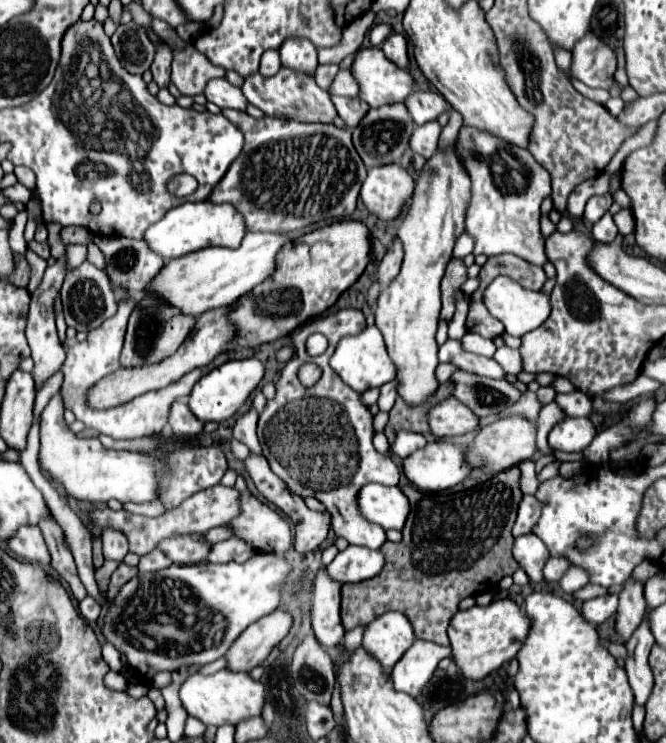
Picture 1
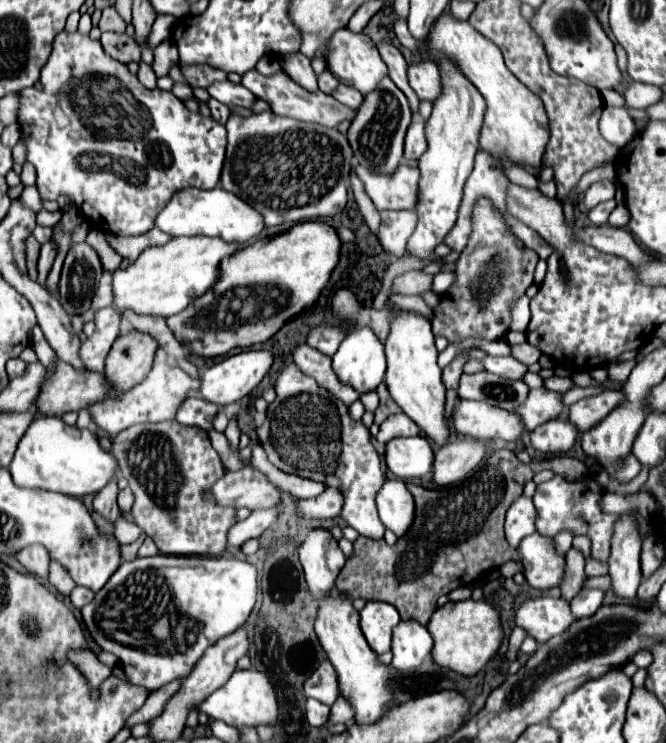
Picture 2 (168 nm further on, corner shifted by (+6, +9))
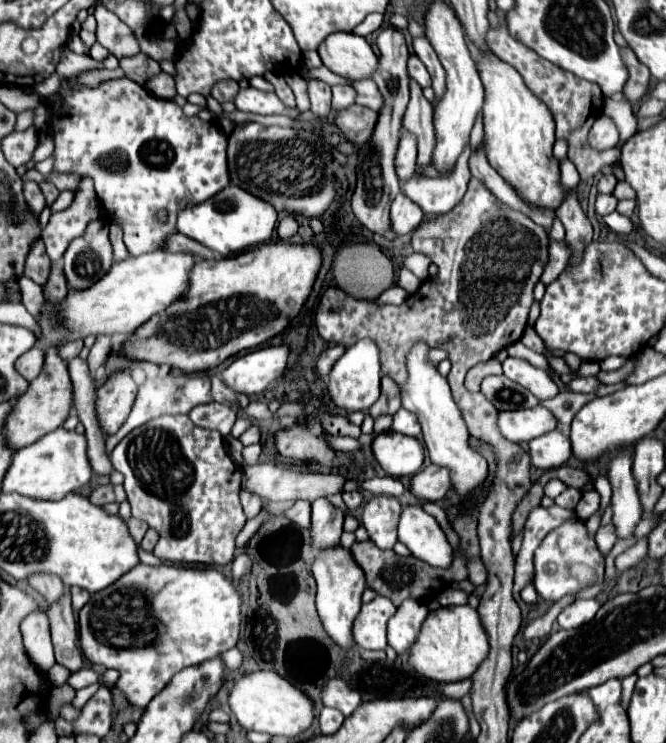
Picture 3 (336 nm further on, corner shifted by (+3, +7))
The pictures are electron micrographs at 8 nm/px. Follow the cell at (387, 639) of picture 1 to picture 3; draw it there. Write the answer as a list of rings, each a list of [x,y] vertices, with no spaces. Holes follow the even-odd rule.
[[[377,595],[371,603],[363,603],[361,613],[353,623],[355,643],[369,651],[387,649],[387,621],[395,615],[397,607],[387,599]]]

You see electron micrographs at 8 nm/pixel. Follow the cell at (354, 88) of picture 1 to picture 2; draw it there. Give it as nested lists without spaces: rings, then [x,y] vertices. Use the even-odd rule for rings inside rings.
[[[326,69],[322,75],[318,75],[318,85],[320,85],[320,91],[324,91],[324,93],[332,93],[336,87],[338,87],[338,79]]]

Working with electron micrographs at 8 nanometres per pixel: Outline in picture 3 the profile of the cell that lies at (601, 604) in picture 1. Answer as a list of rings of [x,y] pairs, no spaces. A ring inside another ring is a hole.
[[[577,599],[573,605],[561,611],[561,615],[557,617],[557,623],[561,625],[561,629],[581,627],[583,623],[589,623],[595,617],[599,607],[601,603],[597,599]]]

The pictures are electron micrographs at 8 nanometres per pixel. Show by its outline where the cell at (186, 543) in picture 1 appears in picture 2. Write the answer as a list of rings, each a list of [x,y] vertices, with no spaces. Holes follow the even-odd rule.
[[[170,419],[132,425],[110,441],[120,473],[134,493],[132,519],[154,539],[158,551],[164,555],[220,557],[228,547],[228,531],[236,525],[236,509],[218,505],[210,493],[226,469],[210,445],[208,431]]]

